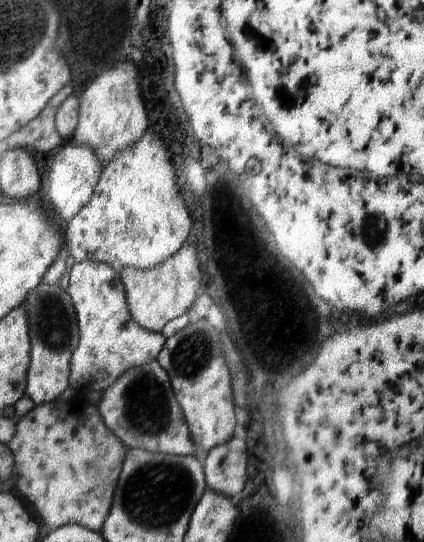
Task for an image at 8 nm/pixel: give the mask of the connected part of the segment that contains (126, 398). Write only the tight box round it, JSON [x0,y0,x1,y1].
[97,360,195,456]

